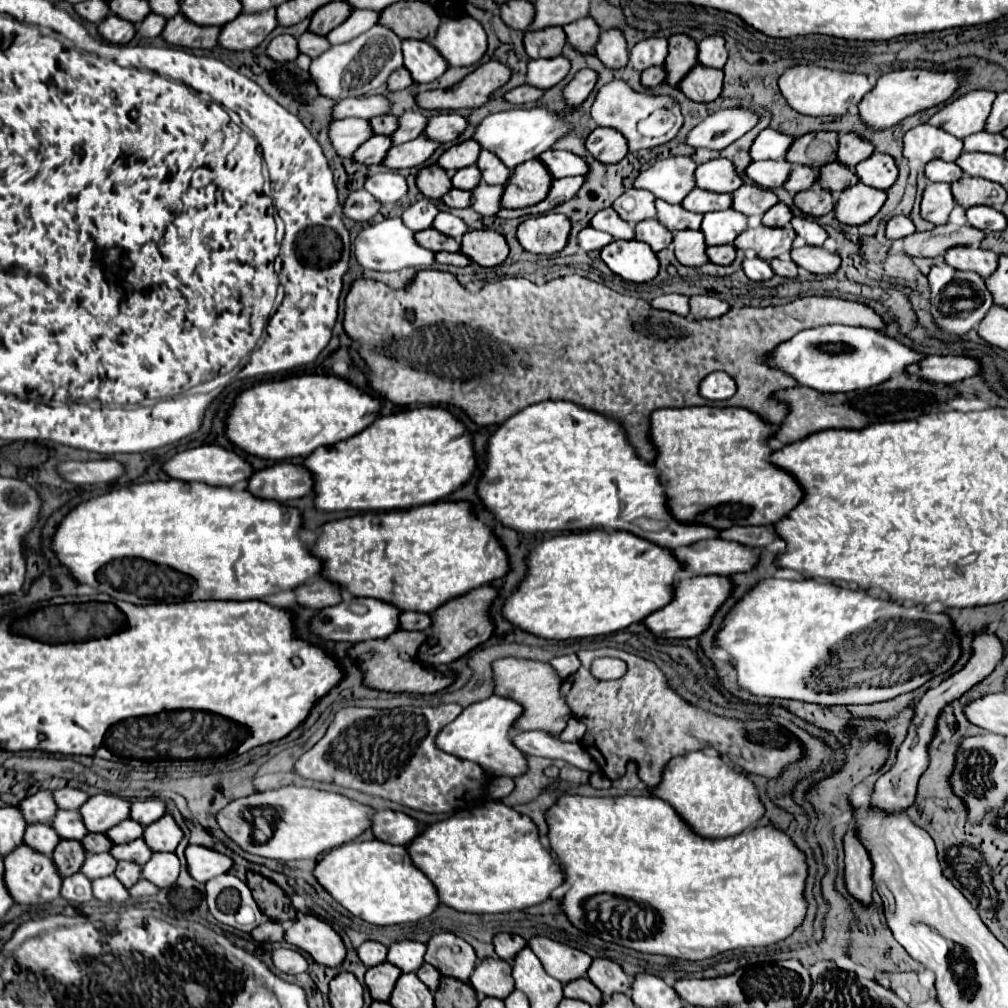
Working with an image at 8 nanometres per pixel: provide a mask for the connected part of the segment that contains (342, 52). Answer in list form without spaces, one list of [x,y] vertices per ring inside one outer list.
[[[375,24],[365,34],[357,36],[353,42],[331,46],[319,58],[311,62],[309,76],[315,82],[321,96],[331,100],[341,98],[363,98],[367,92],[383,86],[393,70],[403,66],[401,56],[401,38],[393,34],[389,28]]]

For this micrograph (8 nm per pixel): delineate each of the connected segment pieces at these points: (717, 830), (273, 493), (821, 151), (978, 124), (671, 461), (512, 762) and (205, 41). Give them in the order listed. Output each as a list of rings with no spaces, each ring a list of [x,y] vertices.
[[[703,750],[671,758],[663,770],[661,782],[651,794],[671,804],[681,820],[685,820],[687,826],[693,826],[695,834],[705,838],[737,836],[739,832],[753,828],[765,812],[753,782],[741,772],[735,772],[721,756]]]
[[[279,462],[269,468],[257,470],[251,476],[251,482],[247,480],[247,490],[257,498],[267,500],[293,500],[309,494],[313,488],[311,474],[301,464],[289,464]]]
[[[811,132],[799,136],[789,146],[785,160],[791,164],[803,164],[819,170],[821,166],[837,160],[837,134]]]
[[[971,90],[963,96],[947,102],[941,110],[937,110],[927,120],[927,124],[943,128],[945,132],[963,140],[963,138],[983,130],[983,124],[989,116],[995,96],[997,94],[993,94],[989,90]]]
[[[661,408],[661,410],[655,410],[655,414],[651,414],[651,418],[649,418],[649,438],[651,438],[651,442],[653,442],[653,446],[655,446],[655,450],[657,450],[657,458],[653,460],[653,466],[655,466],[655,470],[659,472],[659,478],[661,478],[661,482],[665,482],[665,490],[667,490],[667,494],[669,494],[669,512],[675,516],[675,520],[677,522],[681,522],[681,524],[689,524],[689,522],[701,522],[701,524],[705,524],[705,526],[713,526],[715,530],[727,530],[727,528],[731,528],[731,526],[773,526],[781,516],[785,516],[789,510],[793,510],[799,502],[801,502],[801,498],[803,498],[803,492],[801,492],[801,486],[797,484],[797,480],[791,476],[791,474],[787,474],[787,472],[783,472],[781,468],[777,468],[777,466],[773,466],[771,462],[769,462],[769,456],[771,456],[771,452],[773,452],[773,448],[769,446],[769,438],[771,438],[771,434],[773,434],[773,428],[769,426],[769,424],[765,424],[761,418],[757,418],[757,414],[751,414],[749,410],[745,410],[745,408]]]
[[[491,696],[487,700],[481,700],[463,708],[463,712],[451,724],[443,726],[443,730],[435,738],[435,744],[443,752],[449,752],[463,760],[477,762],[487,776],[515,778],[523,774],[527,768],[525,756],[513,746],[509,738],[513,722],[519,714],[521,714],[521,706],[517,706],[513,700]]]
[[[173,16],[167,20],[165,30],[161,32],[161,38],[173,46],[183,46],[183,48],[201,48],[201,50],[211,50],[215,48],[217,36],[219,36],[217,26],[197,26],[183,16]]]

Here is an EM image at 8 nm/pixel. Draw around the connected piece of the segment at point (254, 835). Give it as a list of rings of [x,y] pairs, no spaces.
[[[283,786],[237,798],[217,814],[219,828],[245,852],[271,860],[305,860],[355,840],[369,828],[369,806],[335,792]]]

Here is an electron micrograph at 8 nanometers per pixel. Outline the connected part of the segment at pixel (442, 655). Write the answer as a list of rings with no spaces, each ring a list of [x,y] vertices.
[[[479,586],[475,590],[469,590],[467,594],[461,594],[457,598],[451,598],[445,604],[441,604],[431,618],[433,624],[431,624],[425,644],[419,646],[419,650],[417,650],[417,660],[425,662],[429,666],[449,664],[449,662],[461,658],[463,654],[467,654],[471,648],[483,644],[493,632],[493,624],[489,622],[487,610],[495,596],[497,596],[497,592],[493,588]]]

